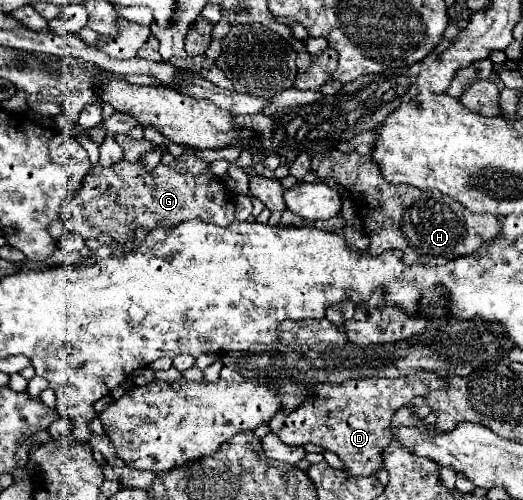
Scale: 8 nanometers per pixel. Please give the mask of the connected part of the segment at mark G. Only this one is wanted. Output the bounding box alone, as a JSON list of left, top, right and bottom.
[62,150,234,244]

